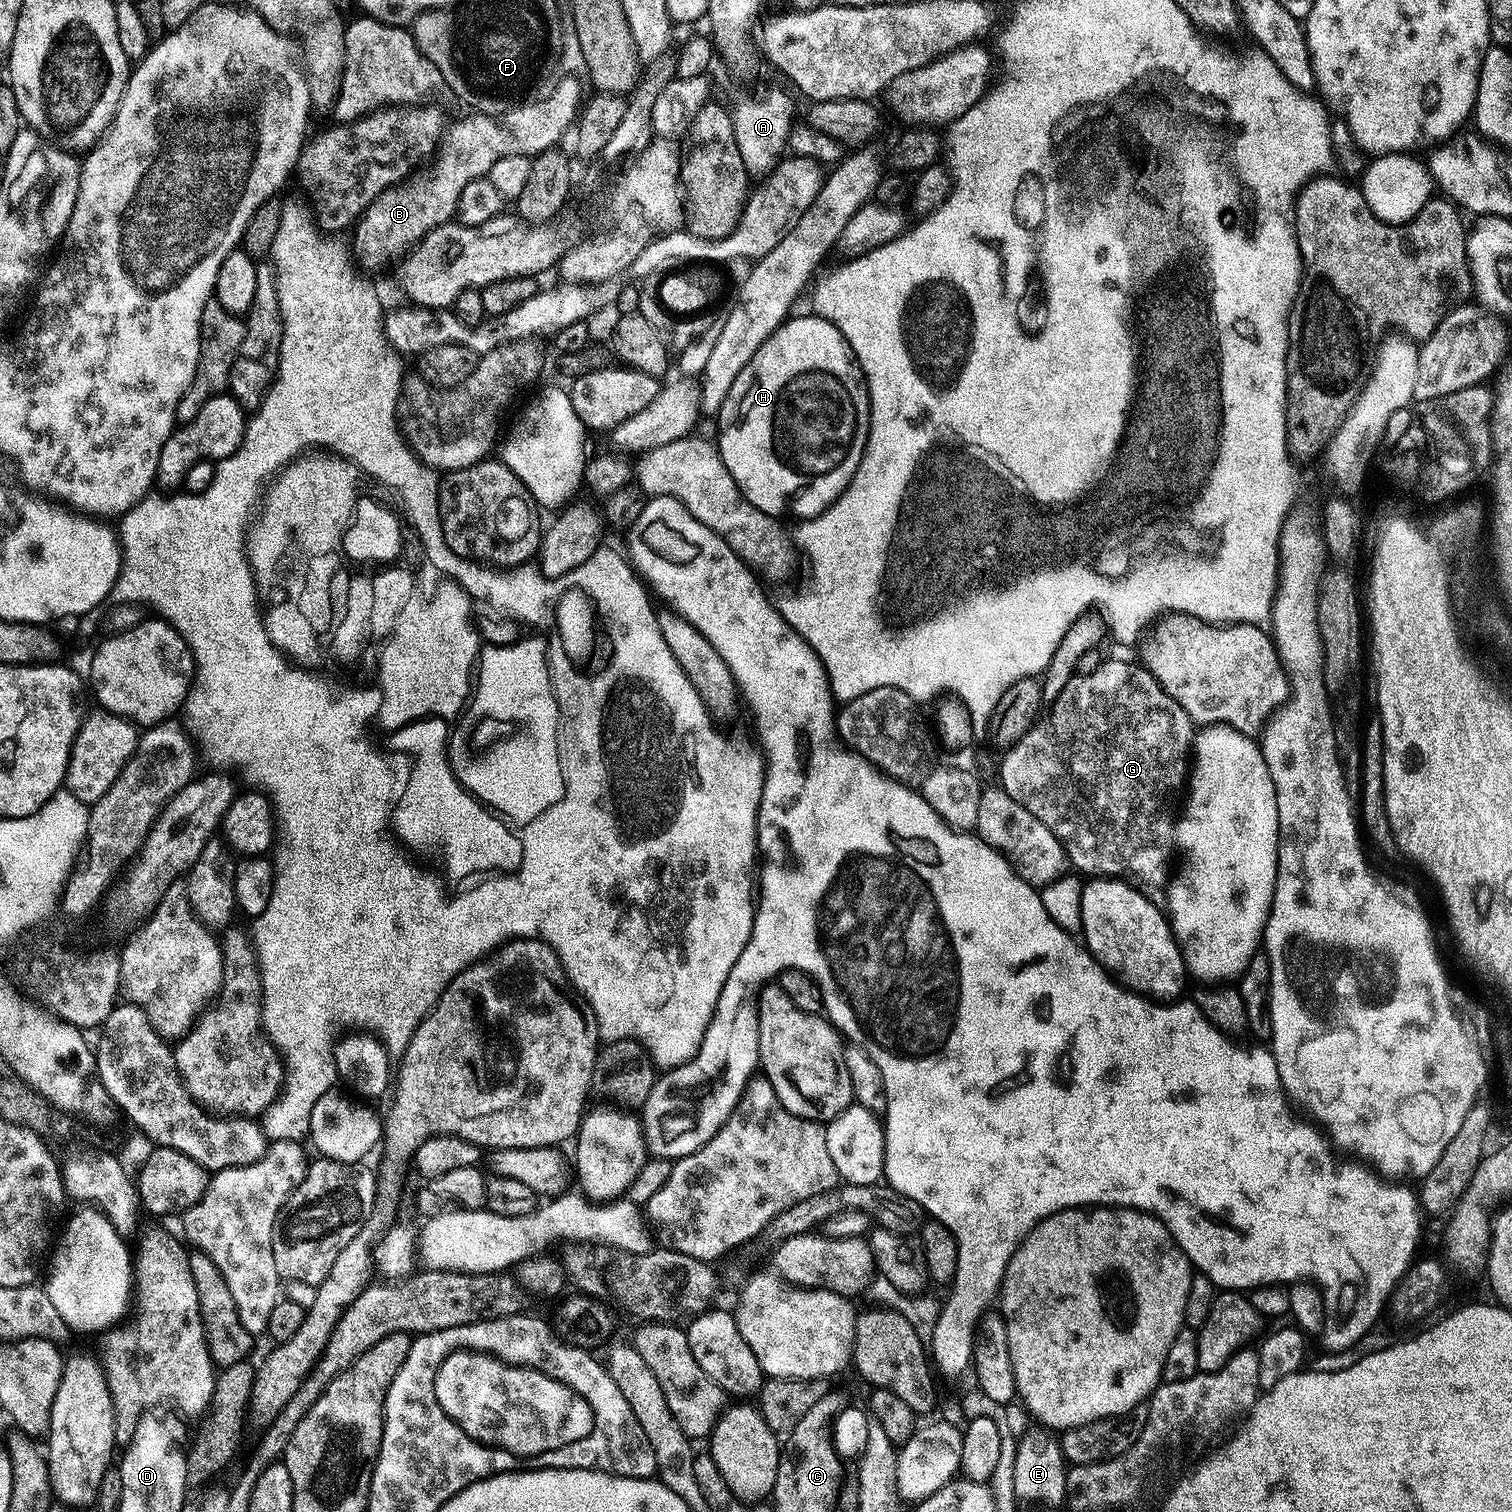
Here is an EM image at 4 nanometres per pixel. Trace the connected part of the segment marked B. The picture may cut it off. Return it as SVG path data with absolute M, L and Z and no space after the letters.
M564 76L539 98L517 103L501 111L497 120L476 116L473 120L449 123L447 135L439 145L440 156L431 157L433 160L428 168L428 176L421 180L409 178L399 186L387 188L364 209L358 220L360 225L356 228L356 248L354 244L359 263L380 264L384 256L398 253L407 240L415 241L431 228L449 223L456 214L458 194L462 194L468 183L487 176L490 166L494 166L498 158L506 158L509 154L522 154L531 158L547 148L559 145L564 131L573 127L581 102L579 82L572 76Z

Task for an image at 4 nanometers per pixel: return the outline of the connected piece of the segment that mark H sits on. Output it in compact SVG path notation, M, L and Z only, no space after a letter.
M815 314L795 316L785 320L776 329L776 333L756 351L754 358L738 374L738 378L734 378L718 413L718 419L720 419L718 447L726 470L730 470L734 482L749 502L758 506L758 510L777 518L783 517L784 504L789 504L793 514L800 516L799 518L819 516L821 512L827 510L844 493L846 486L854 478L854 470L858 470L858 462L862 458L868 441L868 389L864 382L864 373L860 371L860 365L856 363L856 357L852 355L852 347L837 330L836 325L831 324L824 317Z

